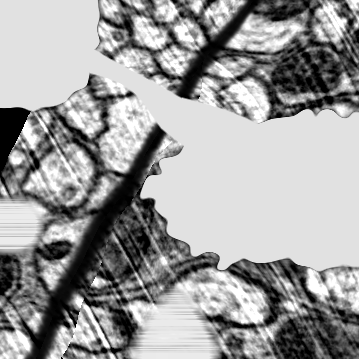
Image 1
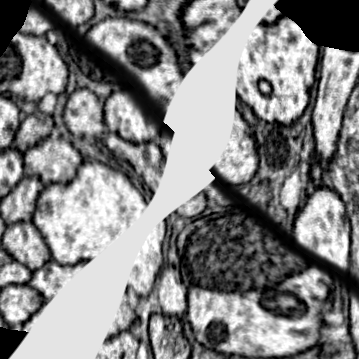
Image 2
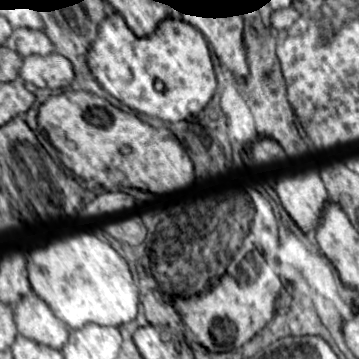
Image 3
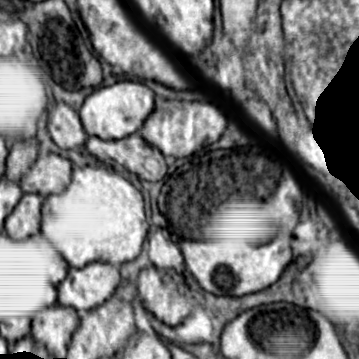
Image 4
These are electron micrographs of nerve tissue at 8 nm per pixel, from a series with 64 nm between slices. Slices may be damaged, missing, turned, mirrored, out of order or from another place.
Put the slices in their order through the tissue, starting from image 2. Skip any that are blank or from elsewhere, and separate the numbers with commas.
2, 4, 3, 1

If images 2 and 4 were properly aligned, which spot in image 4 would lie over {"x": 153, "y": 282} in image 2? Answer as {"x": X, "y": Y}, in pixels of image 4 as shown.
{"x": 140, "y": 244}

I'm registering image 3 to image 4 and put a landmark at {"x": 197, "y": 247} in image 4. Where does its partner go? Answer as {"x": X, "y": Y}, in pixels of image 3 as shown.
{"x": 192, "y": 302}

